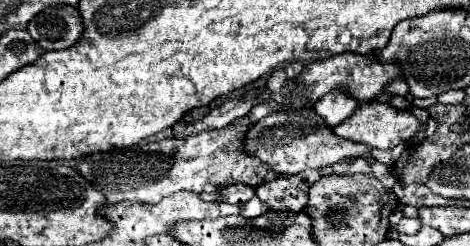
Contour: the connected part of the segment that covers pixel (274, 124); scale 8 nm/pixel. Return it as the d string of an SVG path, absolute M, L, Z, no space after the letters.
M308 109L308 113L270 113L246 131L242 139L242 151L246 155L258 157L280 175L296 175L304 169L322 169L326 165L334 165L336 161L370 153L370 149L364 145L352 145L352 141L340 141L340 137L332 137L330 127L324 125L320 117L312 113L312 109Z

